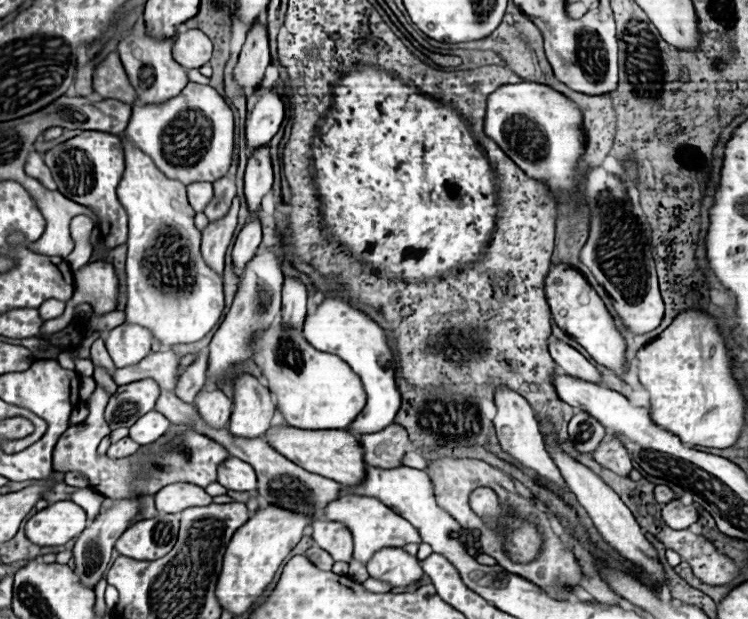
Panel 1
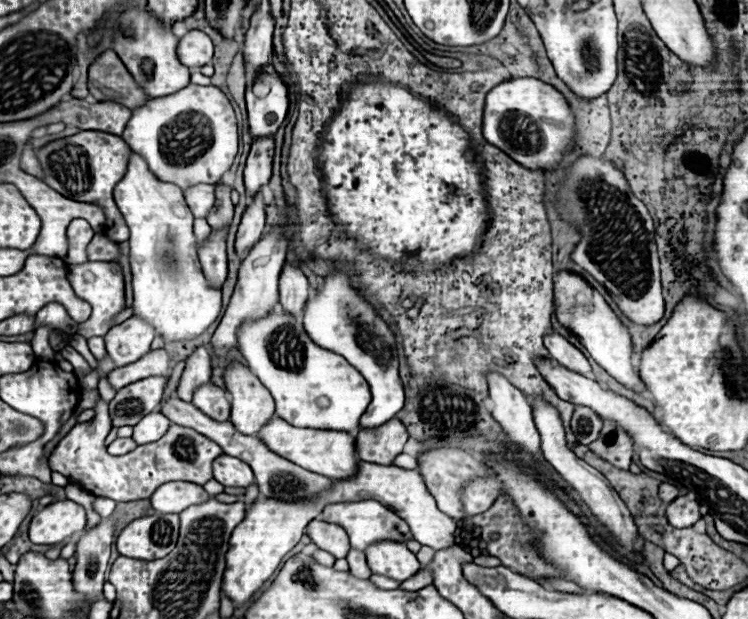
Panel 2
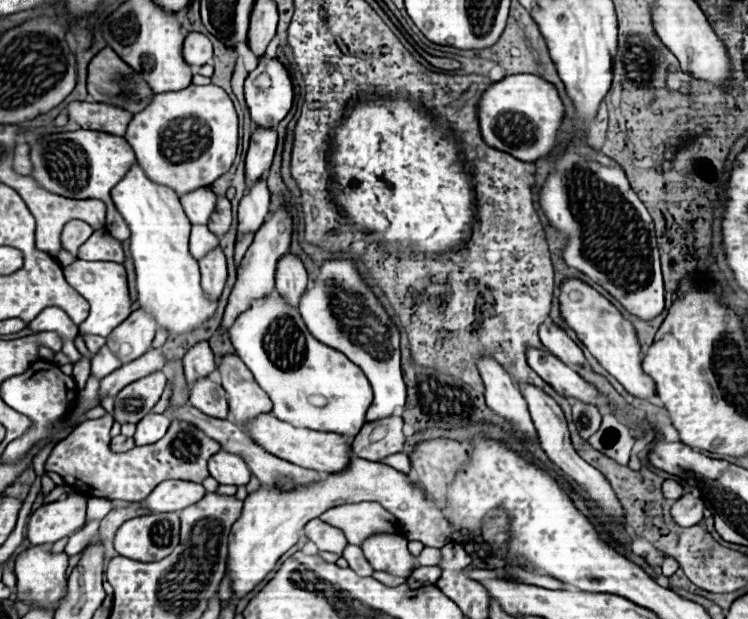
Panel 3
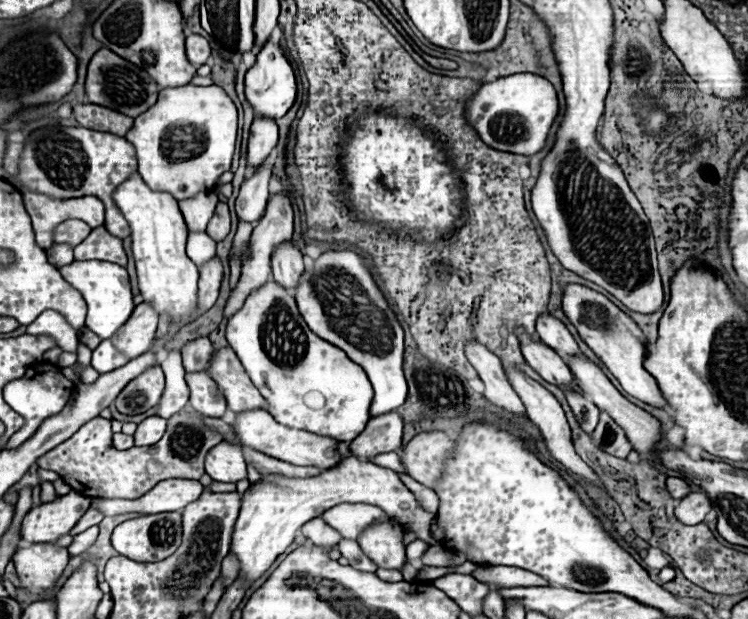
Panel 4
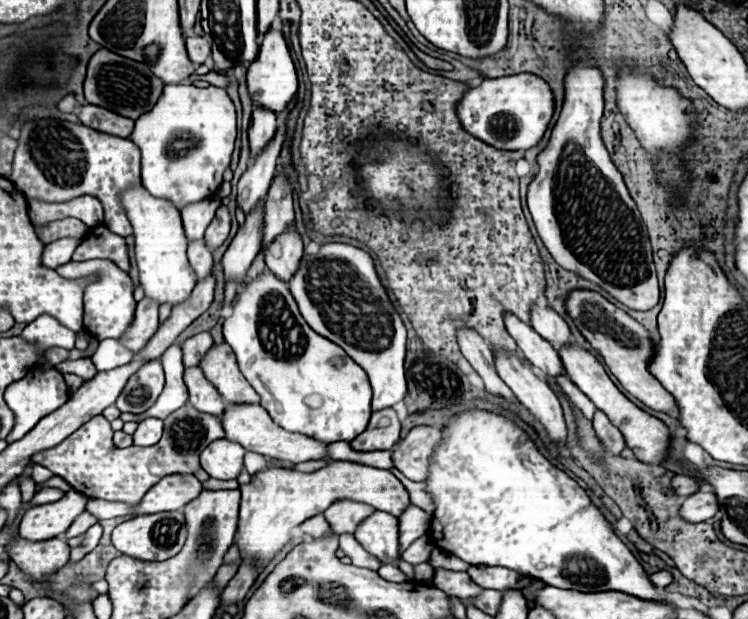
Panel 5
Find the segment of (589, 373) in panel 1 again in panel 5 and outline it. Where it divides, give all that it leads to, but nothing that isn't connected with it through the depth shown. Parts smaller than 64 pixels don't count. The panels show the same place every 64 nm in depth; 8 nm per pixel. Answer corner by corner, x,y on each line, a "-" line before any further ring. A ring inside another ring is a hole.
532,306
530,310
530,324
532,328
542,336
546,338
556,350
562,346
562,344
570,344
570,328
568,324
564,322
564,318
552,310
550,306

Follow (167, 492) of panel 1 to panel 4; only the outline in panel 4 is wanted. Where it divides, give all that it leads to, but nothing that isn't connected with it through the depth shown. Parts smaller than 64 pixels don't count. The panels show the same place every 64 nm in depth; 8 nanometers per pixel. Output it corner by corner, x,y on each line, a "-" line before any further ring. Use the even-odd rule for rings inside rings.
168,478
156,484
138,500
98,500
94,504
104,516
118,516
126,512
138,514
160,514
160,512
180,512
186,504
198,500
204,486
198,480
188,478

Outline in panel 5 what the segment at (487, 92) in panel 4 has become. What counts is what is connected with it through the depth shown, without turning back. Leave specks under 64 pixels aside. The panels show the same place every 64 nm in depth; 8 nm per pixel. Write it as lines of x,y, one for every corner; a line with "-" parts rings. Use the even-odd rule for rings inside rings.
514,74
506,78
488,78
480,86
464,92
456,108
458,120
466,132
490,146
506,150
528,150
536,146
554,114
554,96
550,86
534,74

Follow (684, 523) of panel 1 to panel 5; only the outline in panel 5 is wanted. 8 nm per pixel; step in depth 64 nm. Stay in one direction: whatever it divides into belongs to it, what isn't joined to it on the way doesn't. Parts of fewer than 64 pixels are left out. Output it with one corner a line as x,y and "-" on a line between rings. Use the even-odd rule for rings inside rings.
696,492
694,496
686,498
680,514
684,520
696,524
696,522
706,522
718,512
718,498
714,492

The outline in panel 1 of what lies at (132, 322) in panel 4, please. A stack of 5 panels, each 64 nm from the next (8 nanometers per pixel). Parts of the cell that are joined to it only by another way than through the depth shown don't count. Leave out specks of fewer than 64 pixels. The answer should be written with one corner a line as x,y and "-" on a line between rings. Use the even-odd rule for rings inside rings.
122,324
108,332
106,348
116,368
126,368
138,364
150,354
152,332
138,324

